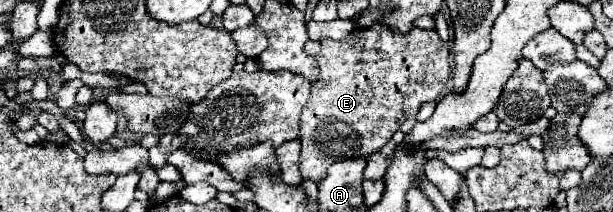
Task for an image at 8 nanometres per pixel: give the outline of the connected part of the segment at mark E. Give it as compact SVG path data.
M373 25L367 29L353 29L345 39L323 39L321 51L315 55L321 69L321 79L313 83L311 99L301 113L301 159L299 171L303 179L319 183L327 175L327 167L345 159L369 159L377 149L391 141L401 123L409 117L417 117L419 107L425 101L437 101L447 89L451 65L449 47L437 35L437 31L413 29L409 35L397 35L387 27Z

